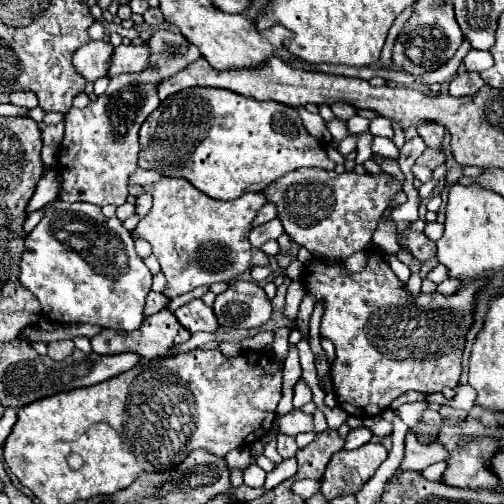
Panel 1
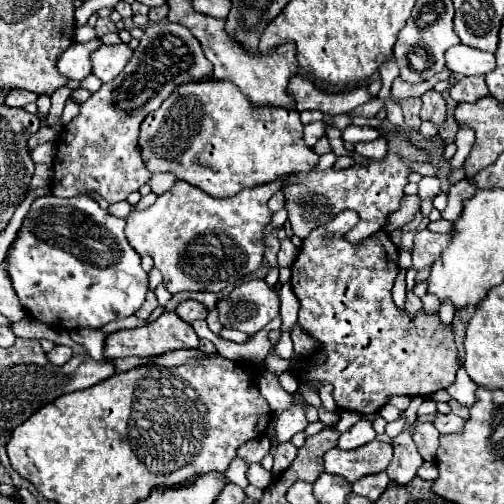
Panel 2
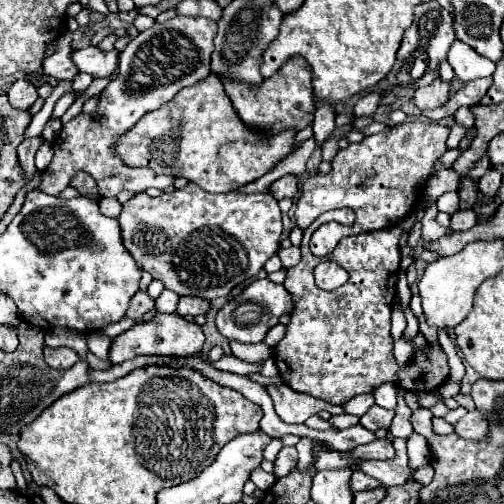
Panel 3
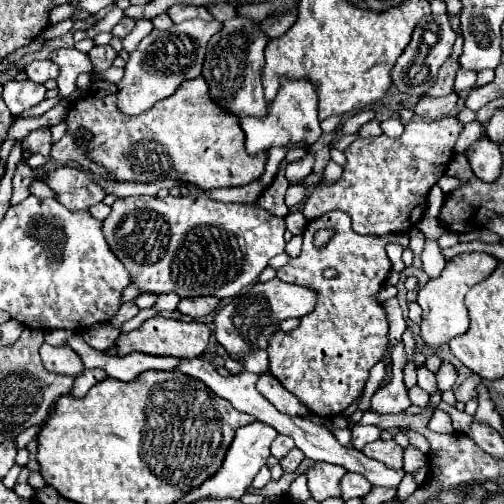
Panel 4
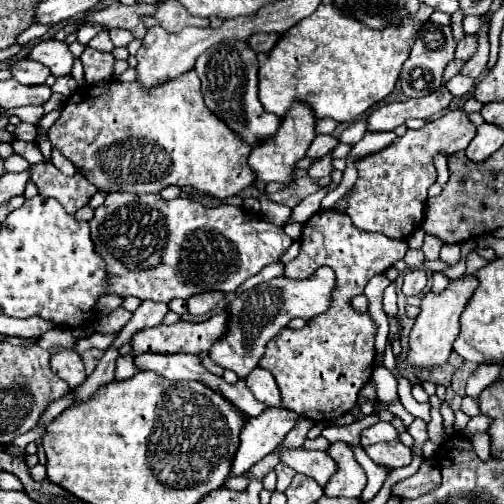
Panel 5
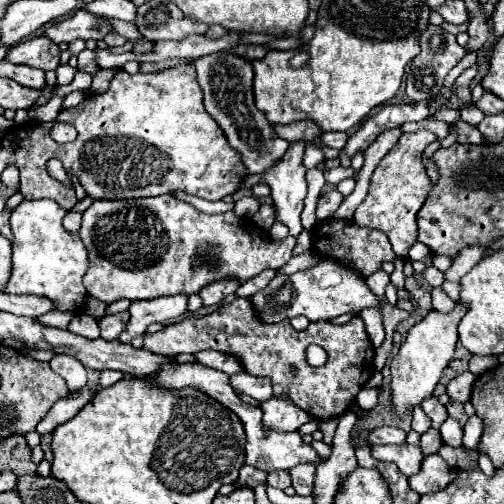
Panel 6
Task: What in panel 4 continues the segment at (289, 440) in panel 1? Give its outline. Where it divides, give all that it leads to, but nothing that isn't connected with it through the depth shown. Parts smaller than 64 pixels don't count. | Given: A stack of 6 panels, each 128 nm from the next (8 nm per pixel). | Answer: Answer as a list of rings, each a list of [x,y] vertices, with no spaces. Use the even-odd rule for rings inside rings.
[[[292,448],[292,450],[280,460],[280,466],[282,466],[284,474],[292,474],[292,472],[298,470],[298,466],[300,466],[302,460],[304,460],[304,452],[300,452],[298,448]]]

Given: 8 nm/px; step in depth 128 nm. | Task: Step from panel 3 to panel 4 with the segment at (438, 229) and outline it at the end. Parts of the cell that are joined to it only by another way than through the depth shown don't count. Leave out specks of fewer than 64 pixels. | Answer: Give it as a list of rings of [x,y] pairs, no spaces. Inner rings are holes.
[[[426,240],[426,246],[424,246],[424,252],[420,256],[422,260],[422,268],[424,272],[430,276],[430,278],[438,278],[446,266],[446,258],[442,256],[442,250],[438,246],[438,242],[432,242],[432,240]]]

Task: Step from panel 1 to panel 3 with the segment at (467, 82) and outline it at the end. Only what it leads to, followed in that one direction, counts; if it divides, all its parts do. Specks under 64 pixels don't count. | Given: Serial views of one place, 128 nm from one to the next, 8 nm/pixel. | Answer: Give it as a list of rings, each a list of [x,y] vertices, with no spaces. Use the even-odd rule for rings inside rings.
[[[488,76],[488,78],[474,80],[474,82],[468,82],[468,84],[464,84],[464,86],[448,100],[448,104],[444,104],[444,106],[440,106],[440,108],[434,108],[434,110],[424,110],[424,116],[430,118],[432,122],[438,122],[438,120],[442,120],[442,118],[446,118],[446,116],[456,114],[456,110],[458,110],[460,106],[478,104],[478,100],[486,94],[486,90],[490,88],[490,84],[492,84],[492,78],[490,78],[490,76]]]

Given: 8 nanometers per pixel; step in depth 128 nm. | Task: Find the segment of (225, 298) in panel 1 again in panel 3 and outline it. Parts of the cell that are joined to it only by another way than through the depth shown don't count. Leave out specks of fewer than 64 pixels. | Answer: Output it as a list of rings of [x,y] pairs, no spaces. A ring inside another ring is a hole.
[[[268,278],[254,280],[240,296],[226,302],[216,314],[218,332],[230,342],[262,342],[272,326],[280,322],[280,316],[290,314],[294,310],[294,300],[290,292],[282,284],[274,284]]]

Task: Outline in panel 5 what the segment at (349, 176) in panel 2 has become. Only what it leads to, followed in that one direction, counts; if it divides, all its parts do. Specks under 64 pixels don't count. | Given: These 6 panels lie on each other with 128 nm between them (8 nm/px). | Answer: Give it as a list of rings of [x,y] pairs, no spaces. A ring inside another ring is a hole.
[[[452,110],[420,130],[408,130],[404,136],[396,138],[390,148],[356,162],[358,180],[346,208],[352,224],[360,230],[382,232],[392,240],[406,240],[420,228],[426,206],[426,190],[436,182],[432,156],[436,152],[454,154],[458,150],[466,150],[474,134],[476,126],[468,120],[468,116],[462,110]]]

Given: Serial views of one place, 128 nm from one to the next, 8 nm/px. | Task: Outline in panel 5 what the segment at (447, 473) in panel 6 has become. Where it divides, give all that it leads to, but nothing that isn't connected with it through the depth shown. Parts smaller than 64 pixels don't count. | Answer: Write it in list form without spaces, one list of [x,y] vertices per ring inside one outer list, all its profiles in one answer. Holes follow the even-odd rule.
[[[426,460],[426,462],[422,462],[422,466],[418,468],[418,472],[414,476],[394,484],[392,494],[402,496],[402,498],[418,498],[418,496],[434,490],[436,484],[440,484],[440,482],[442,482],[440,468],[434,466],[430,460]]]

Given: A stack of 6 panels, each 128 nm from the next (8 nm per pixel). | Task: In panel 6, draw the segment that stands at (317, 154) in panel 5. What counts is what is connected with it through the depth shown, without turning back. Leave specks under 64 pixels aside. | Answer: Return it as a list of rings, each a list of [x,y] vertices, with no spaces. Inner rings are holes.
[[[324,132],[322,136],[322,142],[330,148],[336,148],[336,150],[342,150],[346,140],[348,140],[348,134],[346,132]]]

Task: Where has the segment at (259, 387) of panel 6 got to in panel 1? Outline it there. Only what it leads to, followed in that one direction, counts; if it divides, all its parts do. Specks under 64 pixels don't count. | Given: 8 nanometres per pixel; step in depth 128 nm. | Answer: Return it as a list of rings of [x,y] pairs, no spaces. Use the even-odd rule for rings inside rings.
[[[292,410],[284,416],[278,416],[278,430],[286,436],[296,436],[300,432],[310,432],[314,426],[312,426],[312,416],[310,414],[304,414],[300,410]]]

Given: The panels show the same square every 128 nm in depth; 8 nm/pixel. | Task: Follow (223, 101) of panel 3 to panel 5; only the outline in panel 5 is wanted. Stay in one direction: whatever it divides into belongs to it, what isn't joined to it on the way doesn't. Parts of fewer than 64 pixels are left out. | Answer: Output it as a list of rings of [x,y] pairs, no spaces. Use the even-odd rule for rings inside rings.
[[[188,70],[178,78],[152,88],[142,88],[134,82],[108,82],[100,86],[80,86],[66,102],[60,118],[48,130],[52,148],[58,148],[78,168],[74,178],[66,178],[54,164],[30,166],[30,180],[38,186],[40,196],[56,198],[68,214],[74,214],[88,200],[84,194],[84,180],[98,192],[132,192],[132,194],[160,194],[168,186],[190,186],[202,194],[224,200],[248,188],[256,178],[248,168],[250,148],[240,144],[240,138],[208,112],[200,92],[196,70]]]

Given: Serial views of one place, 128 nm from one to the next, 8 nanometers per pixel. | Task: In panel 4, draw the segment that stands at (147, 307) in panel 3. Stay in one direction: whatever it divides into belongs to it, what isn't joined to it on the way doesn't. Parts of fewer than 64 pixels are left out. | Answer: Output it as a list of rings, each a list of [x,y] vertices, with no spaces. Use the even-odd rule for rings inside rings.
[[[126,302],[126,304],[122,304],[122,306],[120,306],[120,310],[116,312],[116,316],[112,316],[112,318],[110,318],[110,324],[112,324],[112,326],[116,326],[116,328],[120,328],[120,326],[122,326],[126,320],[134,318],[136,314],[138,314],[136,304]]]

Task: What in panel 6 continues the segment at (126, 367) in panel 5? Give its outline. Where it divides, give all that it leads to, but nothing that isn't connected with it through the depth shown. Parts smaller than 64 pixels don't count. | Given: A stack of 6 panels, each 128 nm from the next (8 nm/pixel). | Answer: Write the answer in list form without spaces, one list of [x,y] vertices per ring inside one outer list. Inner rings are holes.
[[[102,370],[100,372],[100,386],[102,388],[106,388],[106,386],[112,386],[114,382],[118,382],[118,380],[122,380],[122,372],[118,372],[118,370]]]

